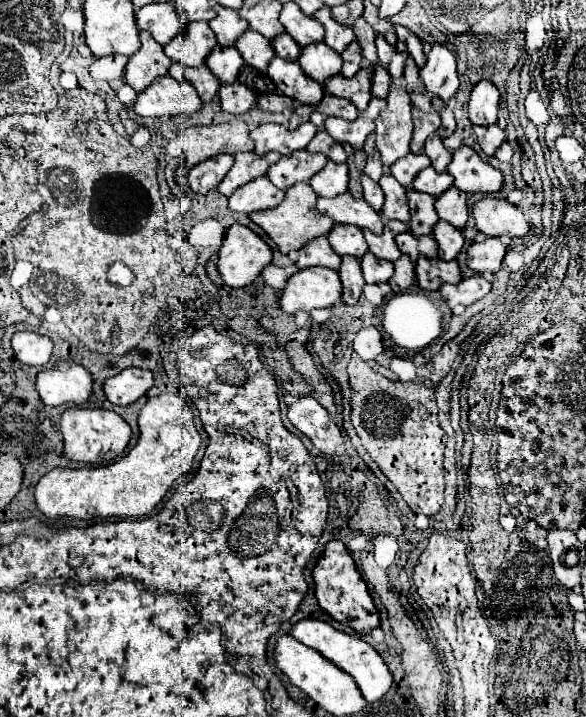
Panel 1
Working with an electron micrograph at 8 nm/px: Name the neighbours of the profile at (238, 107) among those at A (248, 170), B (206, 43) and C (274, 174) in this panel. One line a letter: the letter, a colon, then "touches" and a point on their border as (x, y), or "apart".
A: apart
B: apart
C: apart

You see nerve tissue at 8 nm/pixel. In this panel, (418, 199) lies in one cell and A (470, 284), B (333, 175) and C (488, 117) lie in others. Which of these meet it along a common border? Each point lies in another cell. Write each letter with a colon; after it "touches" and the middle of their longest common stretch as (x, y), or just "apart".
A: apart
B: apart
C: apart

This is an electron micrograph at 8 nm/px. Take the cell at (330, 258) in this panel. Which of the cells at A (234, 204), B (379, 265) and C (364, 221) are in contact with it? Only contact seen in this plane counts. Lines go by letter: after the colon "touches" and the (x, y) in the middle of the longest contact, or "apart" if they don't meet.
A: apart
B: apart
C: apart

